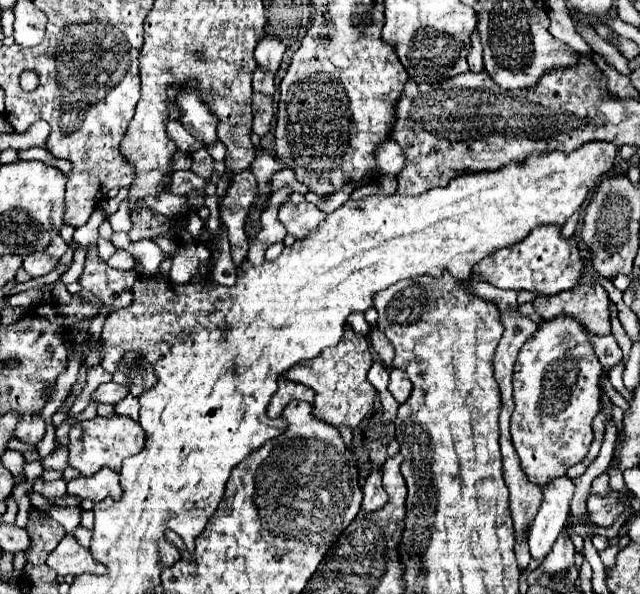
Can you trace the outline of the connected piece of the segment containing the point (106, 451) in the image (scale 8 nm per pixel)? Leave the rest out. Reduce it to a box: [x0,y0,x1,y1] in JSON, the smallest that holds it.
[68,416,144,476]

